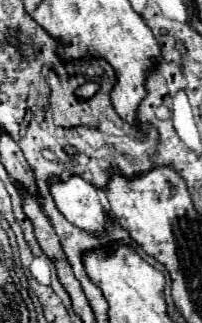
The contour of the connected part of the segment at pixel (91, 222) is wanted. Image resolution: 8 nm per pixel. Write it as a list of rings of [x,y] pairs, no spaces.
[[[71,175],[67,181],[51,177],[49,191],[67,221],[93,235],[103,233],[107,213],[99,201],[95,185],[87,183],[79,175]]]

